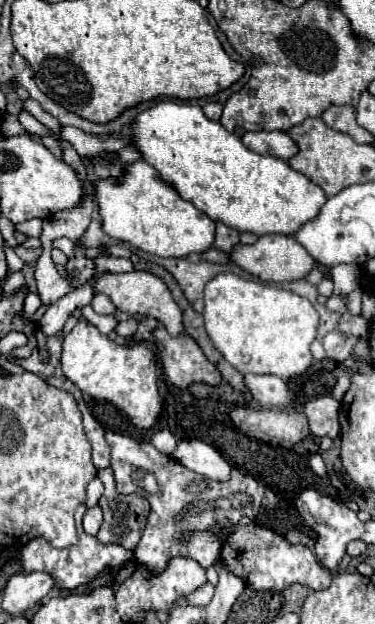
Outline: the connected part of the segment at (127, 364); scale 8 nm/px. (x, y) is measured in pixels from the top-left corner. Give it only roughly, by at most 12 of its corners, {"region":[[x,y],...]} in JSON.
{"region":[[79,321],[63,375],[139,429],[161,413],[155,355]]}

